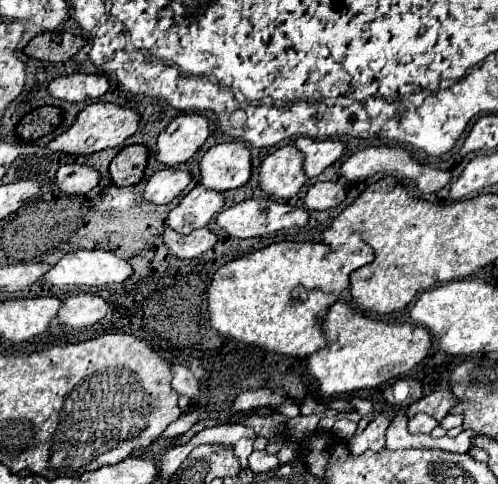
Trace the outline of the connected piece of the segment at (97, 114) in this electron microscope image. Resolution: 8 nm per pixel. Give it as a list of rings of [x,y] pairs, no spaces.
[[[94,102],[90,106],[86,106],[74,120],[74,126],[60,134],[56,140],[50,142],[52,150],[62,150],[68,154],[92,154],[104,148],[116,148],[120,144],[124,144],[124,140],[128,140],[130,136],[136,134],[140,124],[140,114],[136,114],[136,110],[124,108],[124,106],[116,106],[116,104],[104,104],[104,102]]]

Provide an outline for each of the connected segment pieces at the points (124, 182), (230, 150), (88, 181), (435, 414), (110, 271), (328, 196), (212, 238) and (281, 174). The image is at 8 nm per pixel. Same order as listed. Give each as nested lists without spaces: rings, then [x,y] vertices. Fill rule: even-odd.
[[[126,146],[110,164],[110,176],[116,186],[134,186],[144,178],[148,164],[146,146]]]
[[[230,142],[210,148],[202,162],[202,184],[224,192],[230,188],[244,186],[252,176],[252,158],[244,144]]]
[[[66,164],[58,168],[56,184],[64,194],[86,194],[100,184],[100,172],[86,164]]]
[[[438,390],[438,392],[432,392],[430,396],[424,396],[418,402],[414,402],[408,408],[408,418],[412,418],[418,412],[426,412],[426,414],[430,414],[432,418],[436,418],[440,422],[440,420],[444,420],[450,414],[450,410],[458,402],[460,400],[450,390]]]
[[[76,250],[66,254],[46,276],[44,282],[56,288],[120,284],[134,274],[132,266],[106,250]]]
[[[318,182],[308,190],[304,198],[304,206],[308,210],[330,210],[340,202],[344,202],[344,198],[346,198],[346,188],[342,184]]]
[[[170,228],[164,232],[164,244],[170,248],[170,254],[178,258],[196,258],[210,250],[218,242],[218,236],[210,228],[198,228],[190,234],[178,234]]]
[[[286,144],[270,154],[260,166],[260,186],[276,198],[292,198],[306,184],[304,156],[294,144]]]

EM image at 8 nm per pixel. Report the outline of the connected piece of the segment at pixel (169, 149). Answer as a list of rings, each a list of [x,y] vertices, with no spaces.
[[[178,116],[158,136],[158,160],[166,166],[176,166],[190,160],[204,146],[208,134],[210,128],[206,116]]]

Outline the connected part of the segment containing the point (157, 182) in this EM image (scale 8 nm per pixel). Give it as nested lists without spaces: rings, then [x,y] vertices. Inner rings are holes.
[[[162,168],[148,180],[144,198],[154,204],[168,204],[184,192],[184,188],[190,184],[190,180],[192,180],[192,174],[188,170]]]

